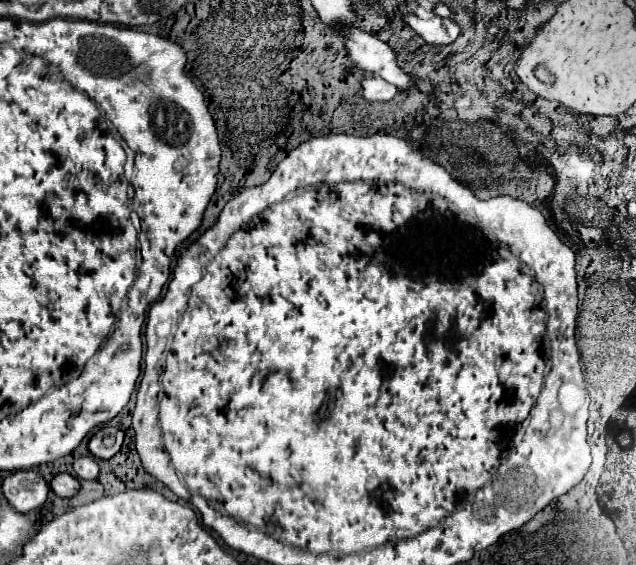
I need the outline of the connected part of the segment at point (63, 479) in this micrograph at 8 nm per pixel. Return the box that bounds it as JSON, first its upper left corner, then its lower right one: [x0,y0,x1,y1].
[52,474,80,498]

